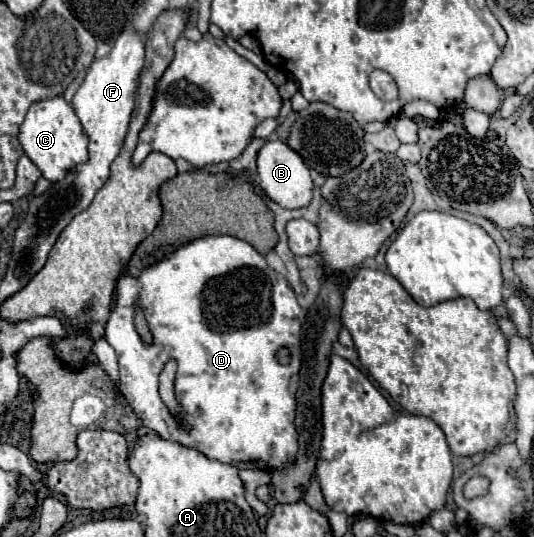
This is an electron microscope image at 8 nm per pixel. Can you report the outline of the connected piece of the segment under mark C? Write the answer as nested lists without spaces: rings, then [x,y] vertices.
[[[55,96],[49,100],[41,100],[35,102],[27,116],[25,122],[21,126],[19,132],[19,142],[25,150],[25,154],[33,160],[33,164],[37,164],[37,168],[41,168],[43,178],[51,180],[51,182],[59,182],[67,176],[67,172],[71,172],[75,166],[87,162],[87,144],[89,138],[73,110],[73,106],[69,102],[65,102],[63,96]]]

